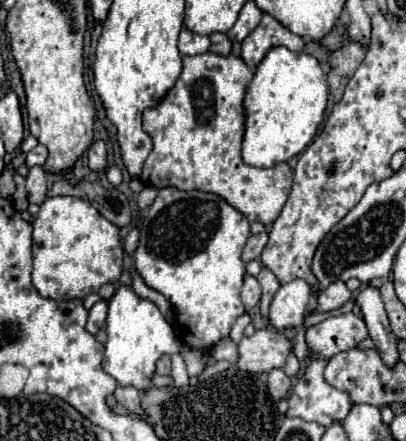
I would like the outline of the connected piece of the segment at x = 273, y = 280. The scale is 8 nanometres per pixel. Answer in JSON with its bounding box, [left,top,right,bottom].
[257,267,281,315]

